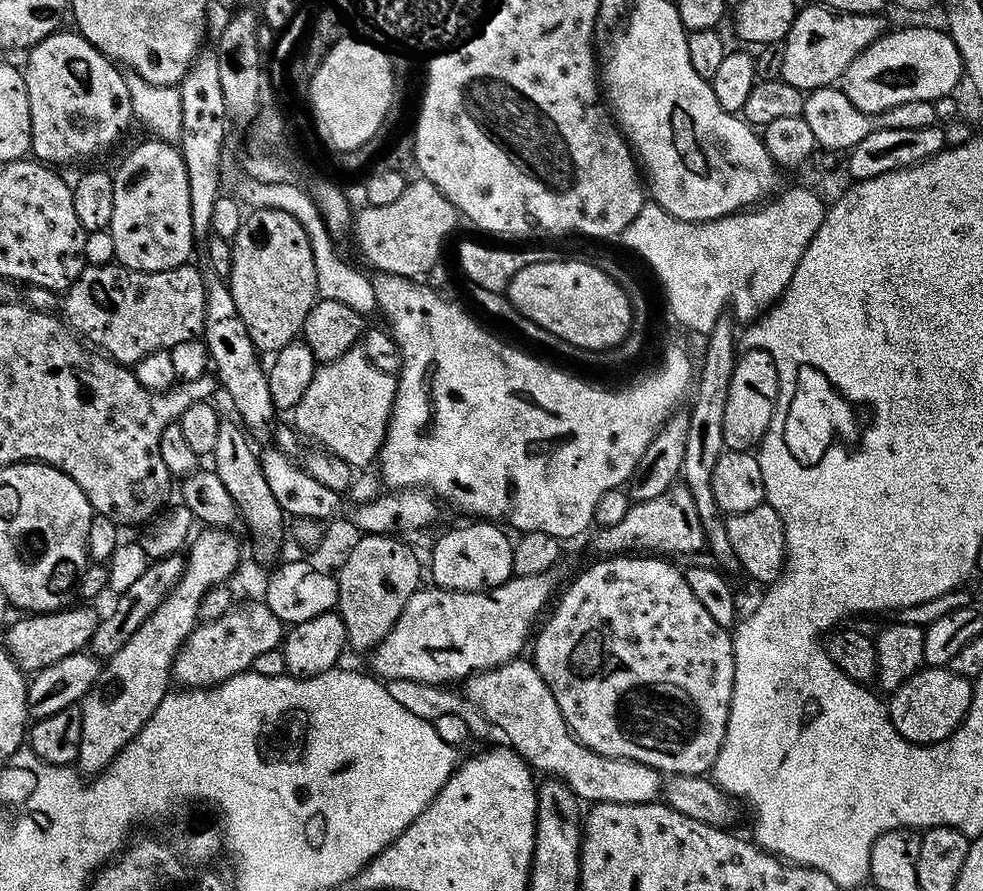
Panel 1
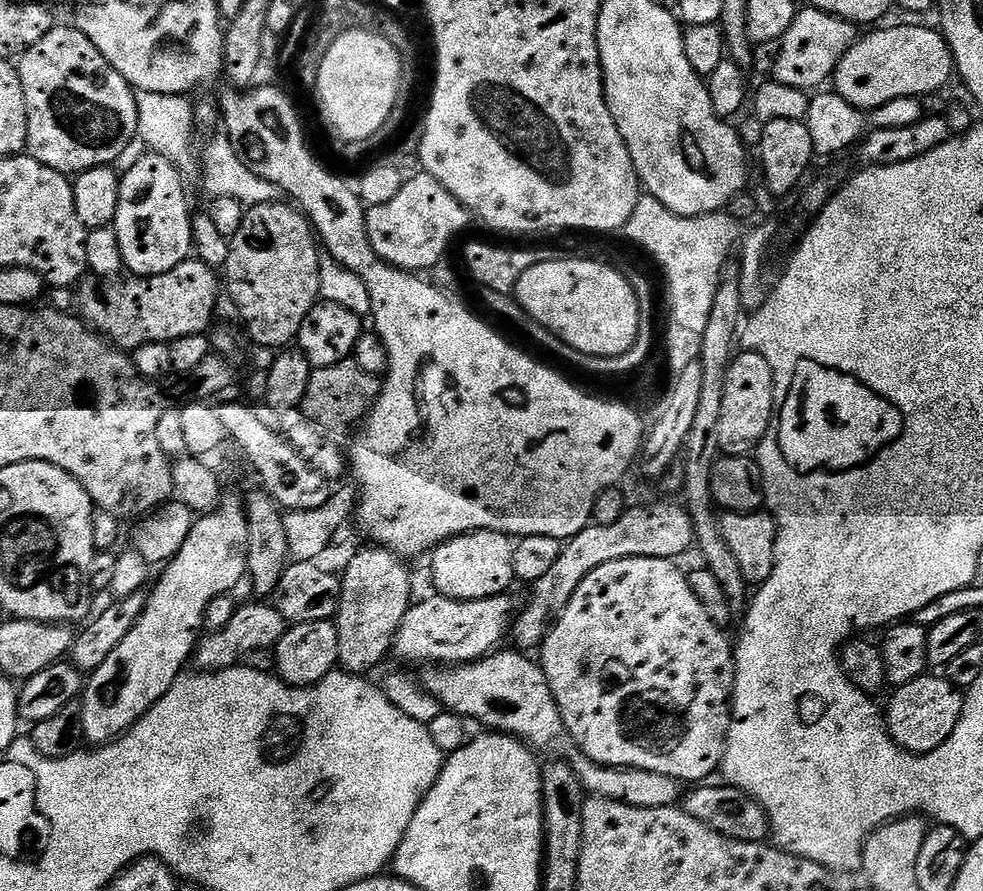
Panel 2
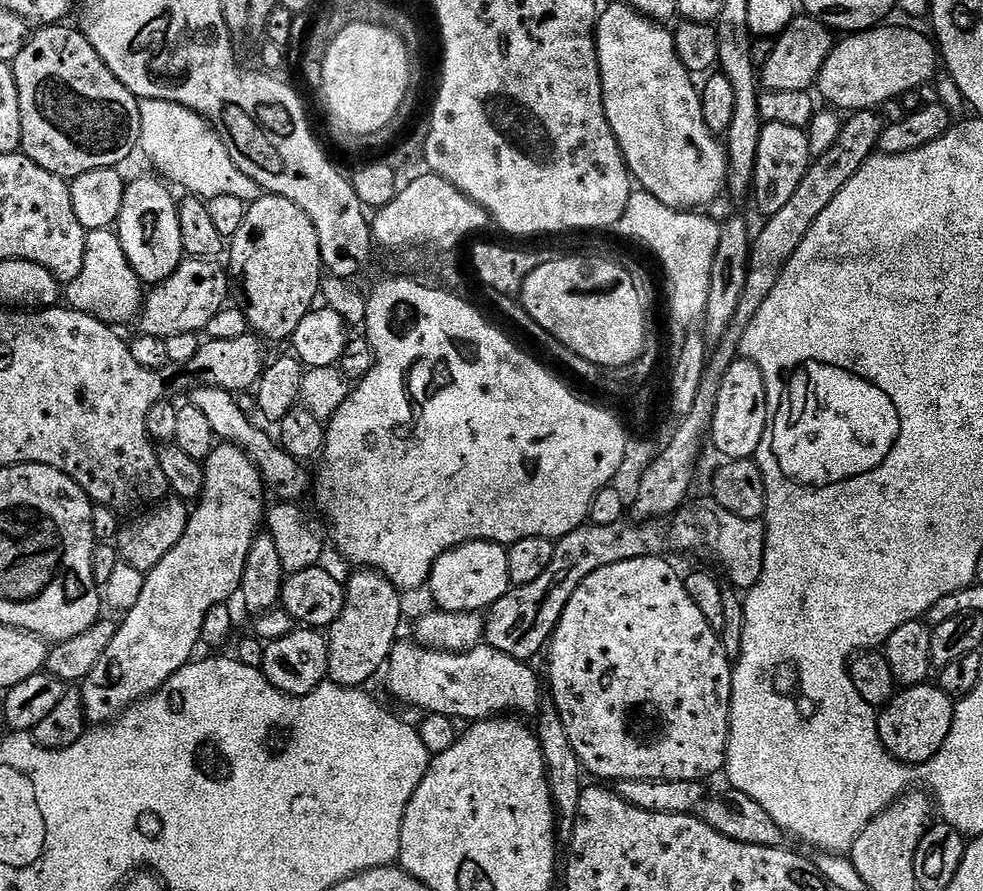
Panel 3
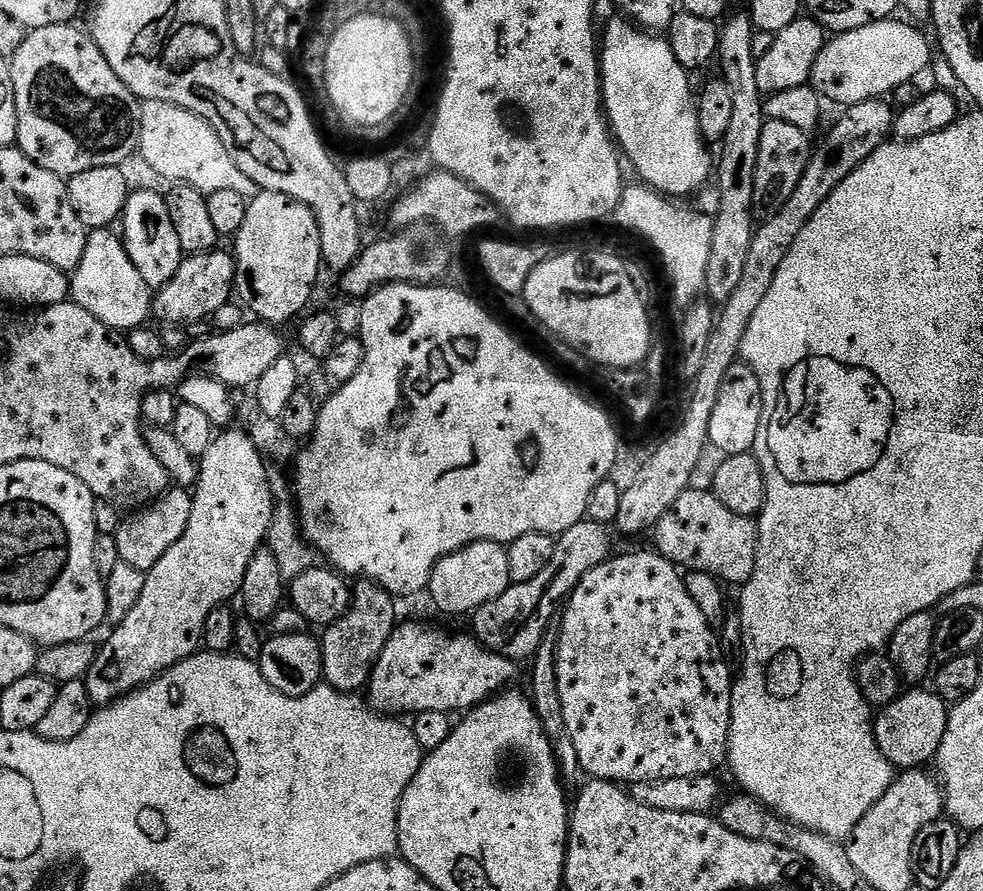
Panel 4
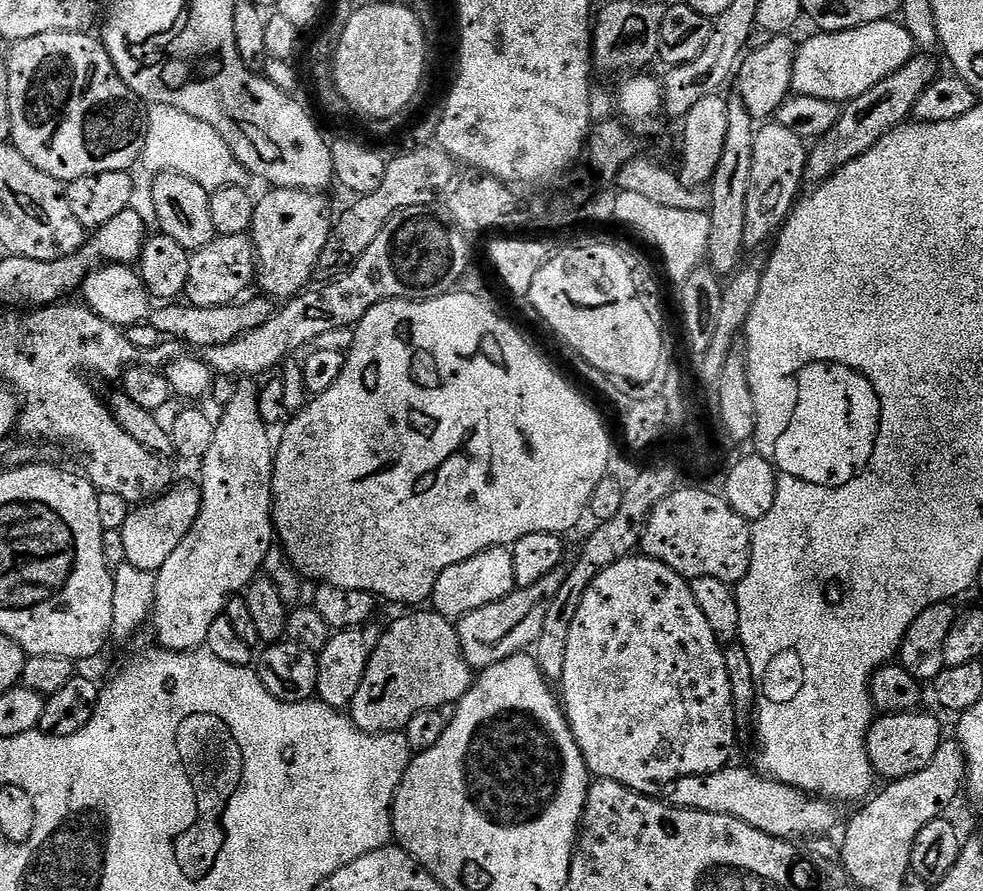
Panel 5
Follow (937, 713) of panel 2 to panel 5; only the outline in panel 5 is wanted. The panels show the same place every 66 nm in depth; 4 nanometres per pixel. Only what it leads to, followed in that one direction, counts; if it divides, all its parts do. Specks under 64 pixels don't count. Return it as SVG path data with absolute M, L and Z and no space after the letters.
M913 710L881 715L868 729L868 757L872 770L885 781L904 779L930 766L942 741L940 724L928 712Z

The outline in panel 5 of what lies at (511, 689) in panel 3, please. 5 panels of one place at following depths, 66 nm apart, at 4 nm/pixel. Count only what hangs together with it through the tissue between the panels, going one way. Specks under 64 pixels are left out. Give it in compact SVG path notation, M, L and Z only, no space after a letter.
M424 610L394 621L381 635L350 705L351 718L361 732L400 732L419 712L455 706L472 689L474 669L460 653L456 624L435 610L420 611Z

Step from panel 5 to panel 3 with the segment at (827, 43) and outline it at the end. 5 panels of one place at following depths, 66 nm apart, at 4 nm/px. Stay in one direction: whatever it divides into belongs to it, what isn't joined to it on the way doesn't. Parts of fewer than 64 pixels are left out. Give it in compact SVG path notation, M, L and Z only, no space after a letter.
M877 26L866 32L853 32L845 35L844 40L833 47L832 53L826 58L820 75L824 77L824 84L852 84L852 96L860 96L860 104L873 106L887 105L895 101L896 96L903 92L912 92L920 88L936 72L938 68L938 48L931 39L928 40L920 32L912 28L884 28L888 26Z

